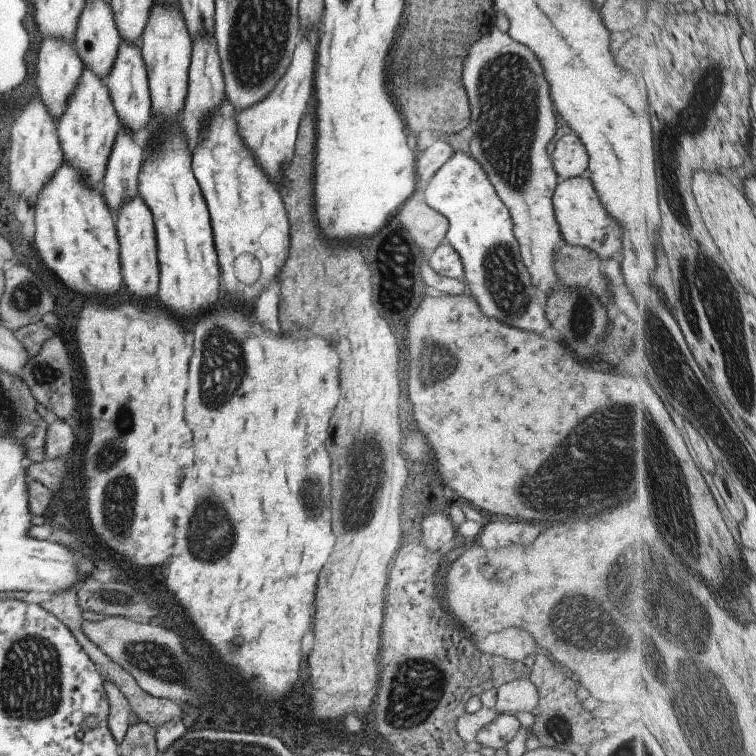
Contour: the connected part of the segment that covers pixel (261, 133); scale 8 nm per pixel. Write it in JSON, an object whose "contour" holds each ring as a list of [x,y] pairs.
{"contour":[[[313,35],[301,38],[293,52],[292,60],[288,70],[276,84],[276,88],[264,97],[264,100],[254,104],[246,110],[240,110],[236,118],[238,134],[248,144],[248,148],[254,152],[256,160],[262,164],[262,168],[278,180],[282,168],[286,162],[292,160],[294,154],[294,144],[296,144],[296,134],[300,128],[300,120],[308,108],[308,100],[312,96],[312,86],[314,86],[314,70],[316,70],[316,38]]]}

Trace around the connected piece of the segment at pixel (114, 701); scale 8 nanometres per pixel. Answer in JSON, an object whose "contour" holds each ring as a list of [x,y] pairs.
{"contour":[[[105,682],[104,690],[109,700],[107,723],[116,744],[119,745],[124,740],[124,736],[126,736],[129,726],[128,720],[132,710],[128,701],[124,698],[124,694],[112,682]]]}

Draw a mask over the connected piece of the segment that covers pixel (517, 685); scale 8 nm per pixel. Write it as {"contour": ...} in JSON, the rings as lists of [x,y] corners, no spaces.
{"contour":[[[517,678],[498,688],[495,711],[499,714],[520,714],[531,712],[536,699],[536,686],[528,678]]]}

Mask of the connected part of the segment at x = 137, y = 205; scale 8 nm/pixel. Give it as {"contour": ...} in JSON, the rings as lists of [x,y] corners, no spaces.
{"contour":[[[130,198],[118,206],[112,213],[116,224],[116,234],[120,242],[120,268],[122,278],[128,286],[128,292],[136,296],[136,300],[152,298],[158,292],[157,238],[152,224],[152,213],[143,198]]]}

